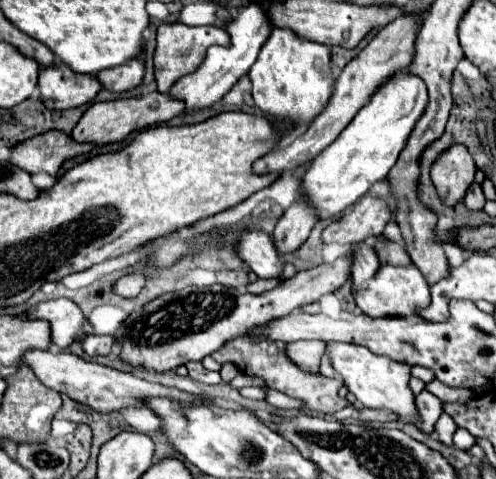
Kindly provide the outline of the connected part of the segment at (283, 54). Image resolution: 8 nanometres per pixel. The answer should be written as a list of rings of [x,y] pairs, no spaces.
[[[273,30],[263,44],[257,62],[249,70],[253,82],[253,100],[277,120],[289,122],[293,128],[309,124],[331,100],[337,76],[331,68],[331,50],[319,42],[297,38],[291,30]]]

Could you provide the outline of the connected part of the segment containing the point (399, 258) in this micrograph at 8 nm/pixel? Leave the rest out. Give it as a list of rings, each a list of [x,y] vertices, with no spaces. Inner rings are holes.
[[[377,240],[375,242],[375,252],[377,252],[383,266],[407,266],[407,264],[411,264],[411,258],[409,258],[407,250],[397,242]]]

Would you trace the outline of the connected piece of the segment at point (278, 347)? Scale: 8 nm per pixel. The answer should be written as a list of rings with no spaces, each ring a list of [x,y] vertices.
[[[241,336],[235,340],[229,340],[221,350],[213,352],[211,358],[219,364],[225,362],[233,362],[243,374],[251,374],[251,376],[259,376],[265,380],[265,384],[269,388],[275,388],[283,394],[287,394],[289,398],[299,400],[303,406],[303,412],[321,412],[321,414],[335,414],[341,408],[345,408],[345,404],[349,404],[347,400],[339,398],[339,388],[343,386],[341,378],[325,378],[323,374],[311,374],[311,372],[303,372],[289,356],[287,356],[287,344],[285,342],[271,342],[267,338],[267,342],[251,342],[251,338]]]

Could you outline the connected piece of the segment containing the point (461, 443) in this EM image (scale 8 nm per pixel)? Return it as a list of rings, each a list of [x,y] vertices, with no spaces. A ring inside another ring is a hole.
[[[457,428],[457,430],[455,430],[455,436],[453,436],[453,442],[455,442],[455,446],[457,446],[457,448],[465,450],[467,446],[473,446],[473,444],[475,444],[475,438],[473,438],[467,430]]]

